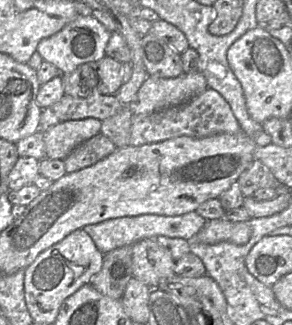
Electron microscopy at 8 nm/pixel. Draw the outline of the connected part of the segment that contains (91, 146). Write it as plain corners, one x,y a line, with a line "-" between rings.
98,133
74,148
63,160
67,173
89,167
116,150
111,140

